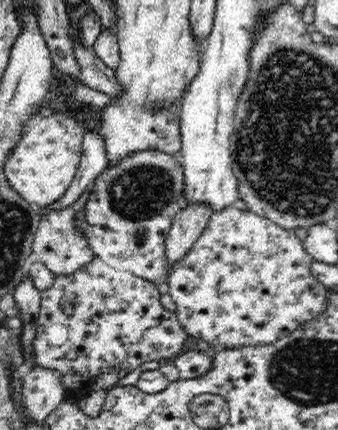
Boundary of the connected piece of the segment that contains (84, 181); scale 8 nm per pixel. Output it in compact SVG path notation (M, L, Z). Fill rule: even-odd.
M87 127L85 133L83 135L83 143L81 148L81 163L78 167L78 171L70 184L69 190L66 191L66 194L60 201L47 209L60 209L66 208L75 203L80 197L88 191L88 187L93 183L94 179L98 177L98 175L102 174L104 169L108 167L108 152L106 152L106 140L104 140L104 136L100 135L100 129L96 130L96 128Z

